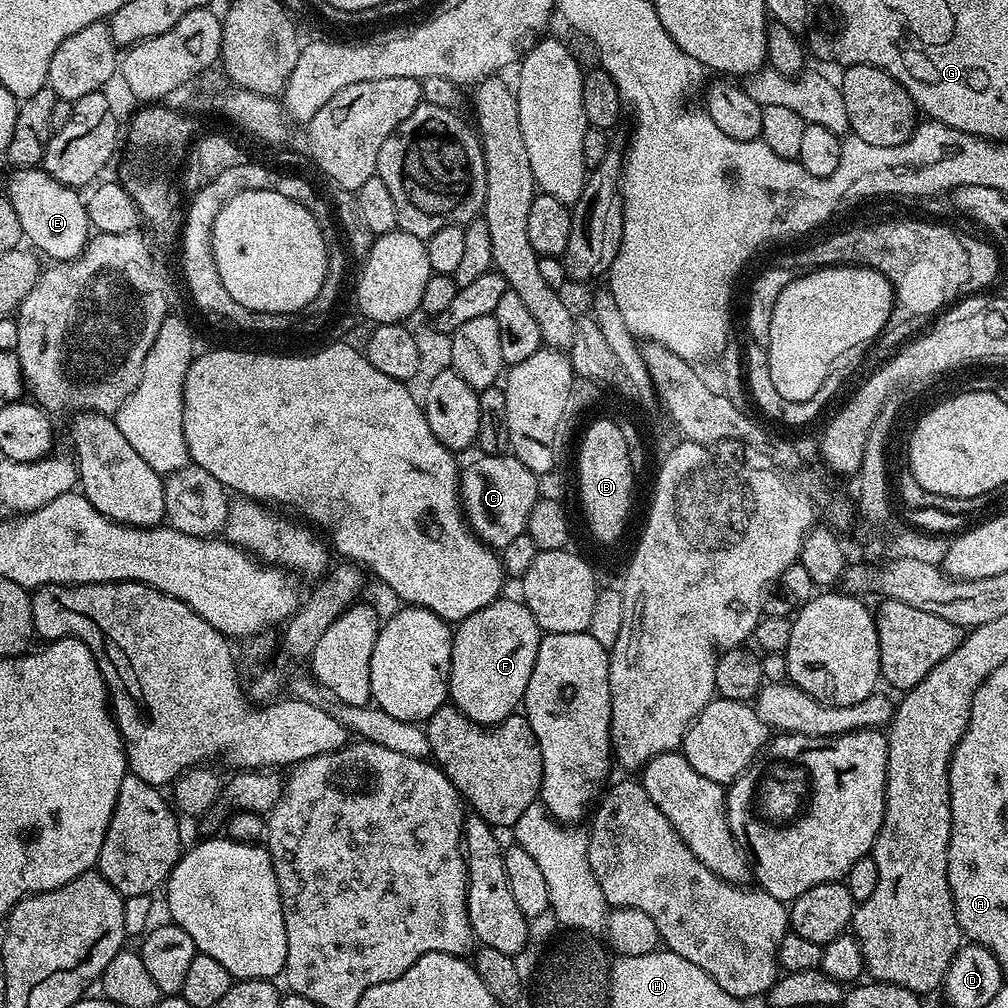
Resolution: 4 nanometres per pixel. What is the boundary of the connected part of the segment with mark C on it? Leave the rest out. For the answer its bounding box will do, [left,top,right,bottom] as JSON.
[460,454,541,550]

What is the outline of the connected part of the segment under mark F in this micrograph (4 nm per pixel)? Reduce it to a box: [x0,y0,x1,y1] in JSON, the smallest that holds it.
[448,598,542,726]

